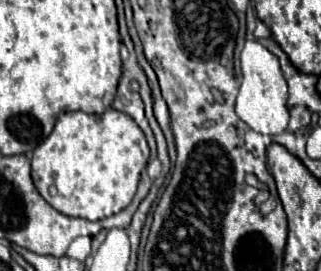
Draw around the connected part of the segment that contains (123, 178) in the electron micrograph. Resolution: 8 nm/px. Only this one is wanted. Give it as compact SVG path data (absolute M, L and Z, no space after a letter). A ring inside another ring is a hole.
M105 110L105 114L87 114L87 112L67 112L61 114L51 136L39 144L31 158L31 178L37 192L61 214L73 218L87 218L87 220L103 220L131 204L135 196L141 172L149 160L149 146L145 134L135 124L131 116L119 110ZM49 186L57 188L57 194L49 194Z

